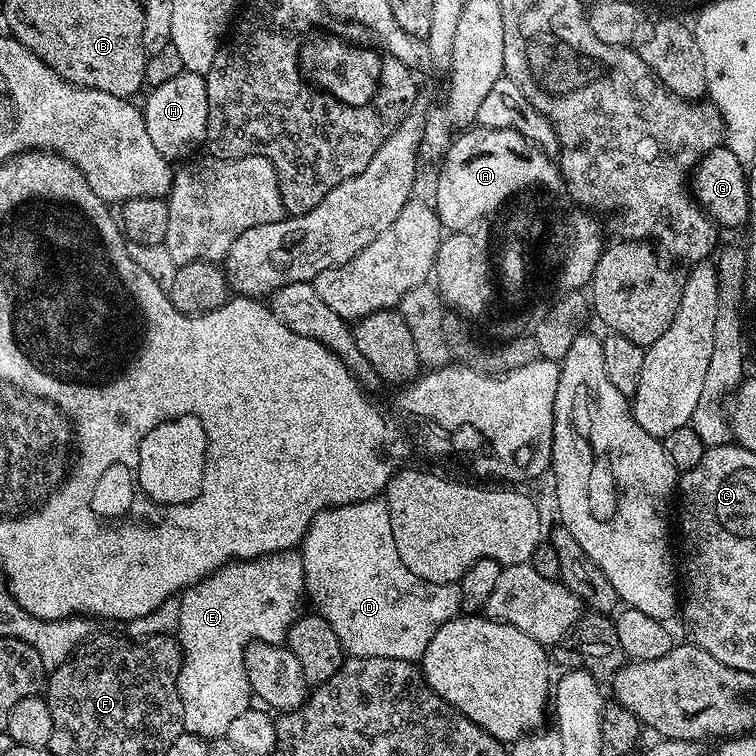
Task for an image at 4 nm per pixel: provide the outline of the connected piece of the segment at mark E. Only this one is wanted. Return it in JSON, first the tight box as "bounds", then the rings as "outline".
{"bounds":[174,551,306,742],"outline":[[[299,551],[276,552],[273,556],[261,556],[259,560],[238,560],[234,568],[240,572],[276,572],[276,620],[270,613],[264,612],[264,592],[260,588],[239,588],[228,570],[213,572],[200,583],[184,589],[179,597],[180,613],[174,629],[175,639],[180,645],[180,673],[176,679],[180,701],[184,707],[184,731],[193,732],[211,742],[217,736],[227,736],[230,722],[250,708],[254,697],[252,687],[244,665],[244,650],[249,644],[275,644],[287,641],[290,626],[302,615],[303,604],[306,604],[304,586],[304,567]]]}

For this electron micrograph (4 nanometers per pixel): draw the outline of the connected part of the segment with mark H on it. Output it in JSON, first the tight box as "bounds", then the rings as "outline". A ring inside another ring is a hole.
{"bounds":[142,72,209,160],"outline":[[[181,72],[178,78],[152,88],[142,106],[146,132],[158,152],[169,160],[182,158],[204,144],[209,121],[209,99],[203,73]]]}

